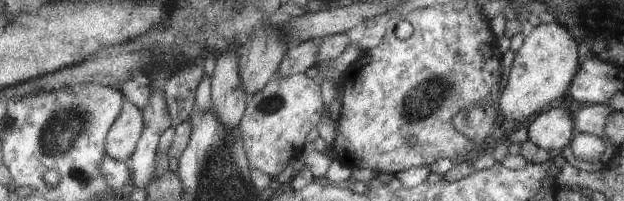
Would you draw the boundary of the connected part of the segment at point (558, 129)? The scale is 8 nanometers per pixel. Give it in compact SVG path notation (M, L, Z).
M549 109L547 113L541 111L539 117L531 121L527 127L527 137L533 145L543 151L563 151L575 135L573 121L565 109Z

